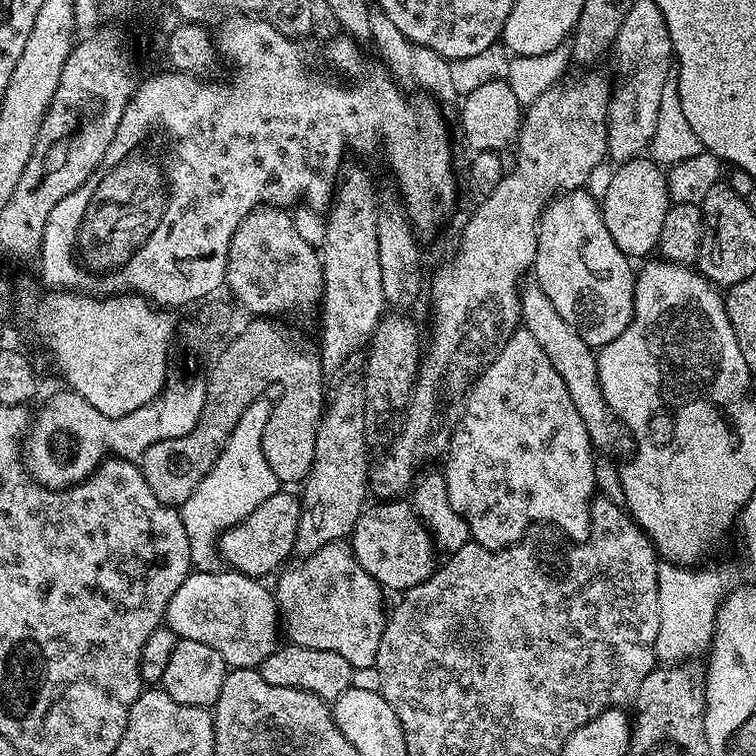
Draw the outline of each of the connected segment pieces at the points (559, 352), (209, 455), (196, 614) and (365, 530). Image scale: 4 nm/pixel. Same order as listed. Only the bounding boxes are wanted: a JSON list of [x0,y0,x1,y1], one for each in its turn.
[[520,282,634,458],[138,391,248,506],[164,570,282,669],[350,498,438,593]]

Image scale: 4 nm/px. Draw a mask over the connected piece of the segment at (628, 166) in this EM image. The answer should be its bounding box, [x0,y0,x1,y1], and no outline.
[601,157,671,258]

